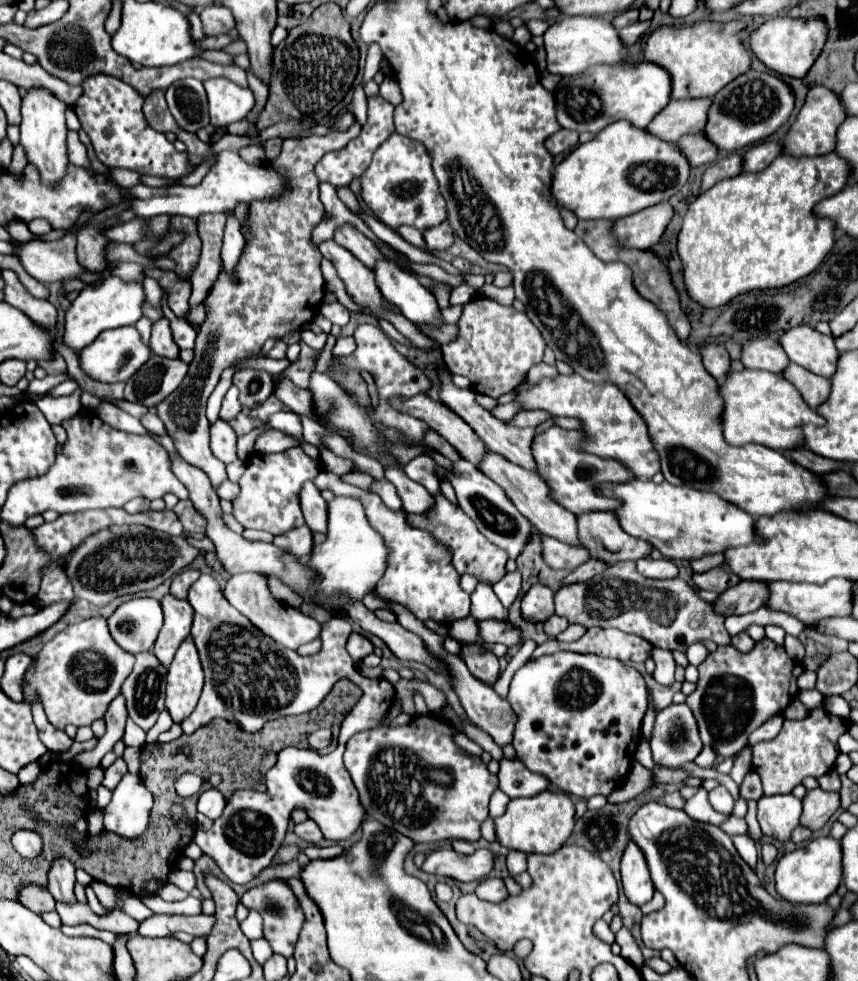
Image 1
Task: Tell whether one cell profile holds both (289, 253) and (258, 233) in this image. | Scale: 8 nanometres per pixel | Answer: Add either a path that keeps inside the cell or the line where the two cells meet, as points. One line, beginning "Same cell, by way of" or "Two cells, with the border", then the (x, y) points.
Same cell, by way of (273, 248)

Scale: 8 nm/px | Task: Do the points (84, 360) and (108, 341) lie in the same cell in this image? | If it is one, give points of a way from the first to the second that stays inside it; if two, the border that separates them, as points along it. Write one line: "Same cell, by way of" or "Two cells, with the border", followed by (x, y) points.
Same cell, by way of (98, 355)

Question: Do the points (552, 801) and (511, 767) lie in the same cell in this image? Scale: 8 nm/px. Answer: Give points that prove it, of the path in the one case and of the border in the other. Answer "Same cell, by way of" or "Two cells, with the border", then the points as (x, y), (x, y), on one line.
Two cells, with the border (511, 799), (535, 796), (535, 794), (539, 794), (539, 792), (543, 792), (543, 790), (553, 788)

